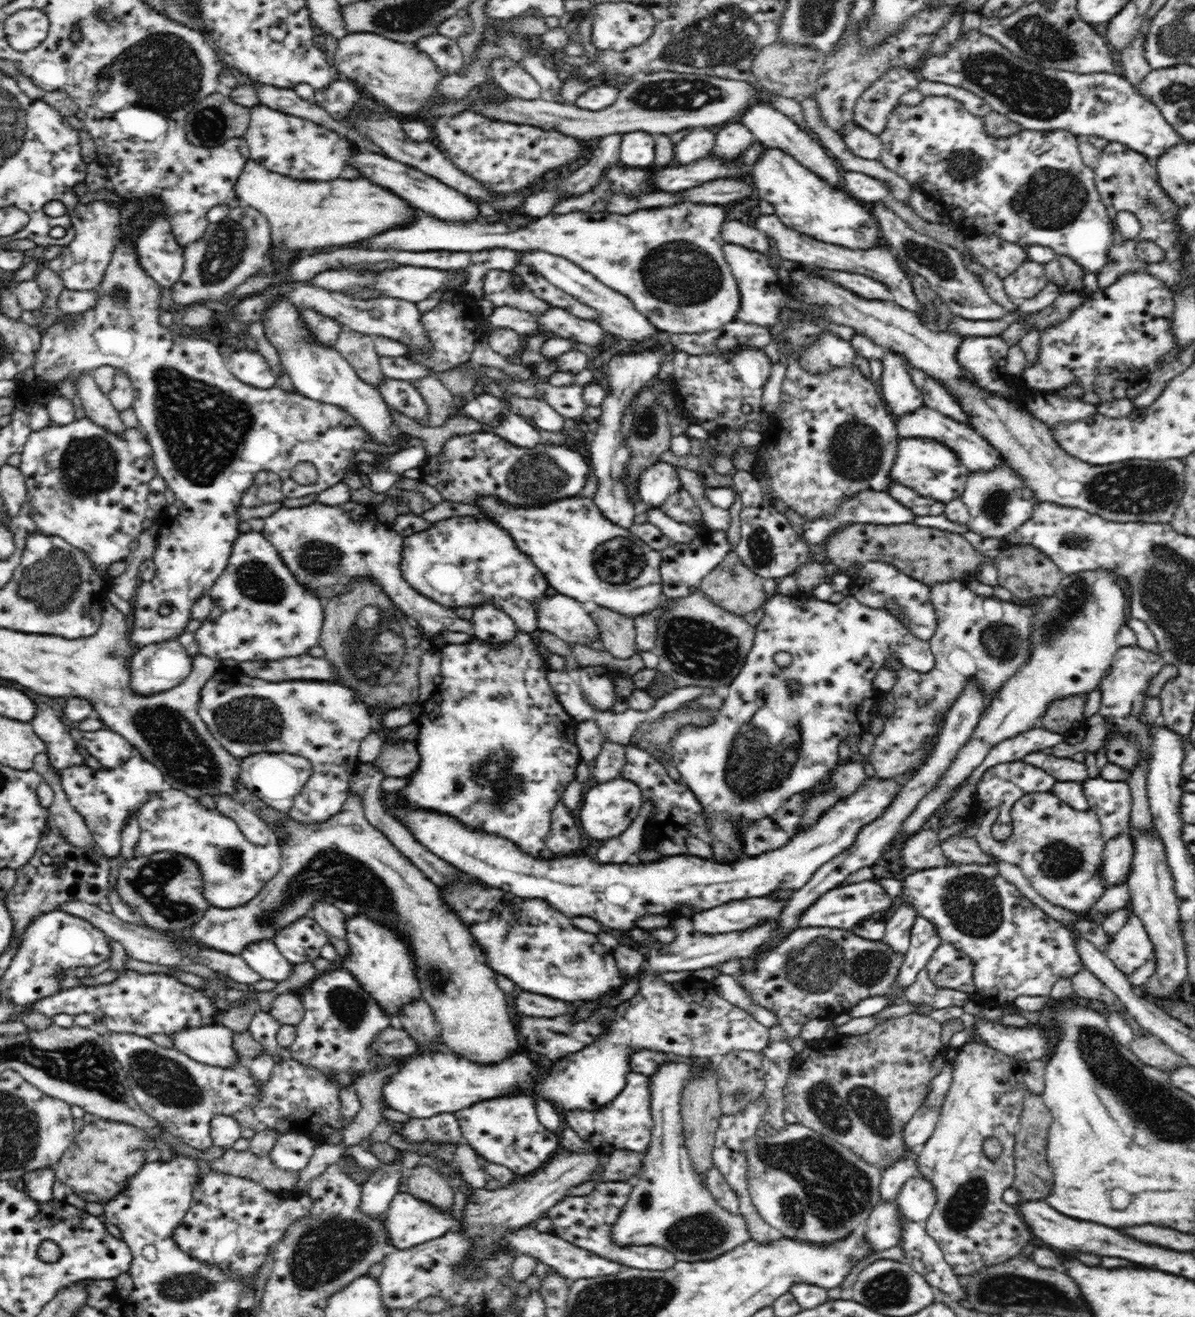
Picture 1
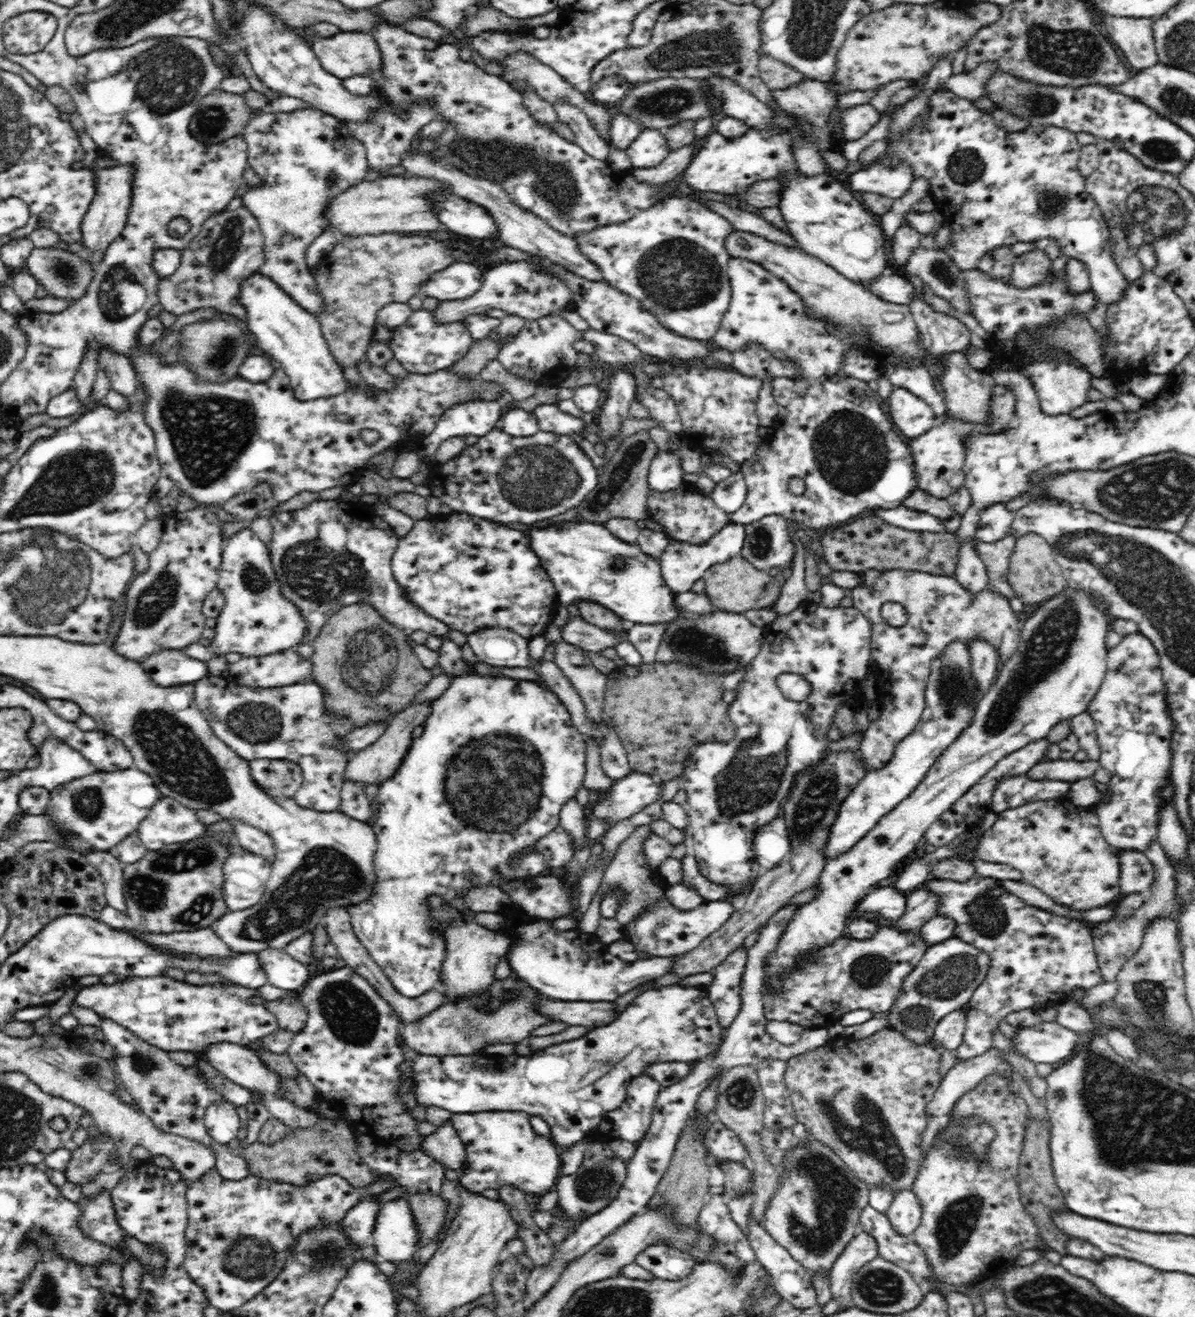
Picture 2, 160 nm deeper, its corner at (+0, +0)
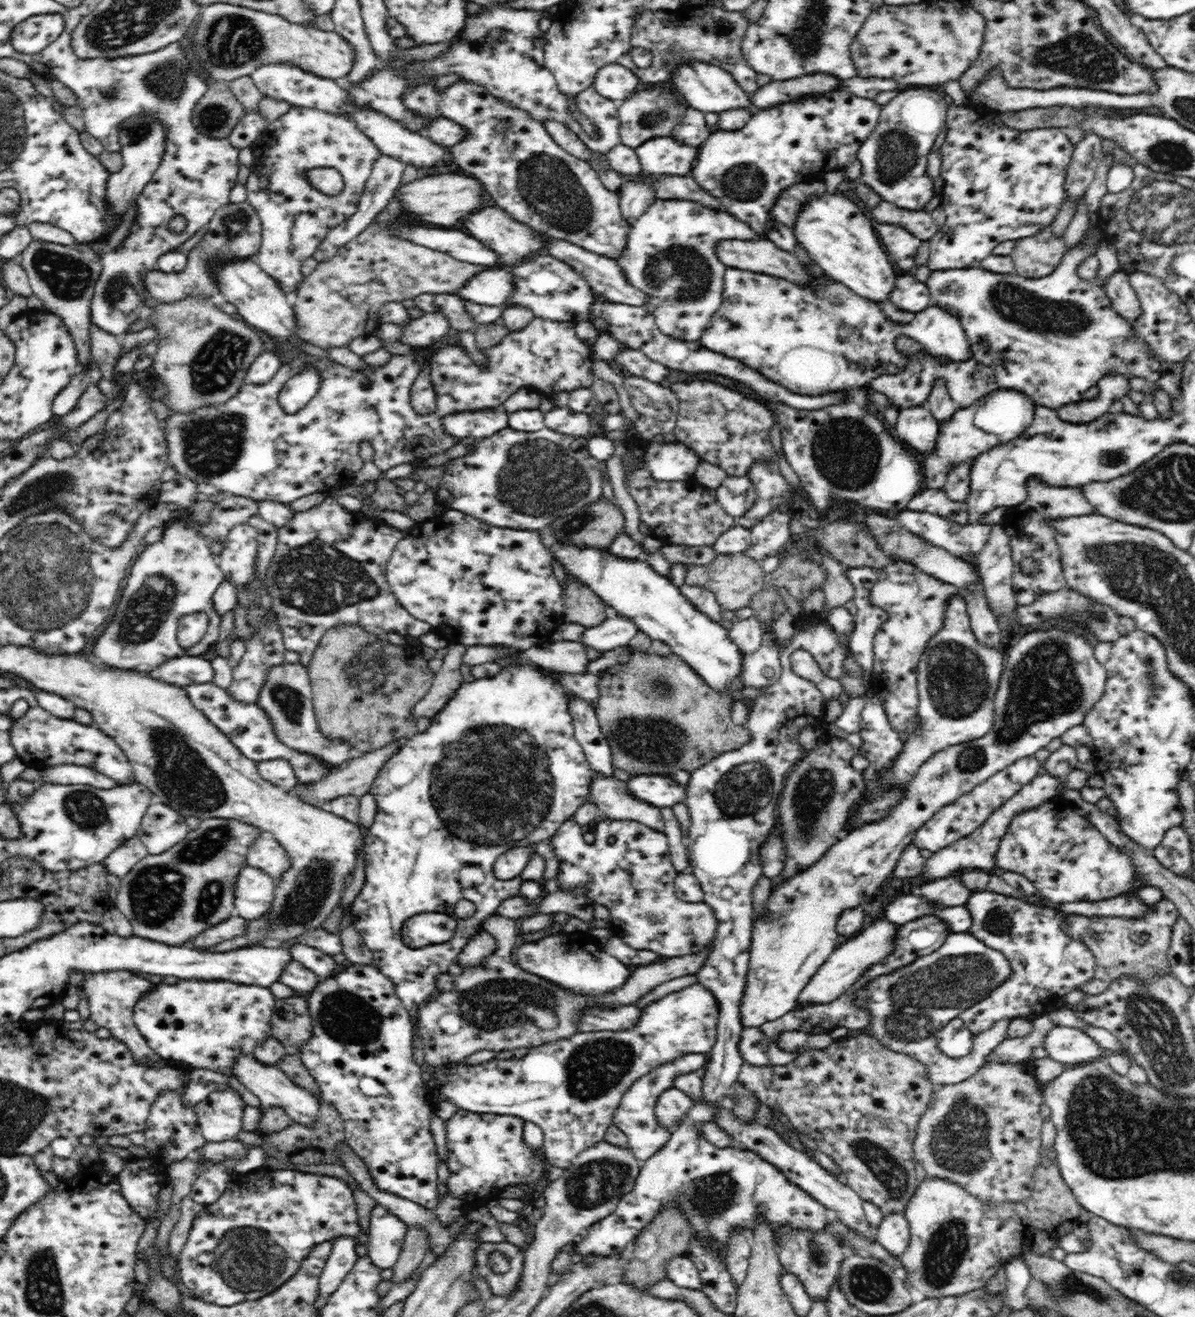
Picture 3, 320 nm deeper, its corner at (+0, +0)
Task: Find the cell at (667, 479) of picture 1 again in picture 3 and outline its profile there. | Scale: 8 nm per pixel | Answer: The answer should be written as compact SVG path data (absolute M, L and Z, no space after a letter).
M678 441L652 442L645 447L645 458L652 477L658 481L682 481L693 477L702 459L692 448Z

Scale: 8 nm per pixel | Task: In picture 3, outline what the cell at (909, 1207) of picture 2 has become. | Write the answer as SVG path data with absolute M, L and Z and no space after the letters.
M892 1213L882 1219L874 1232L874 1240L887 1250L888 1255L900 1259L909 1243L909 1230L904 1213Z

